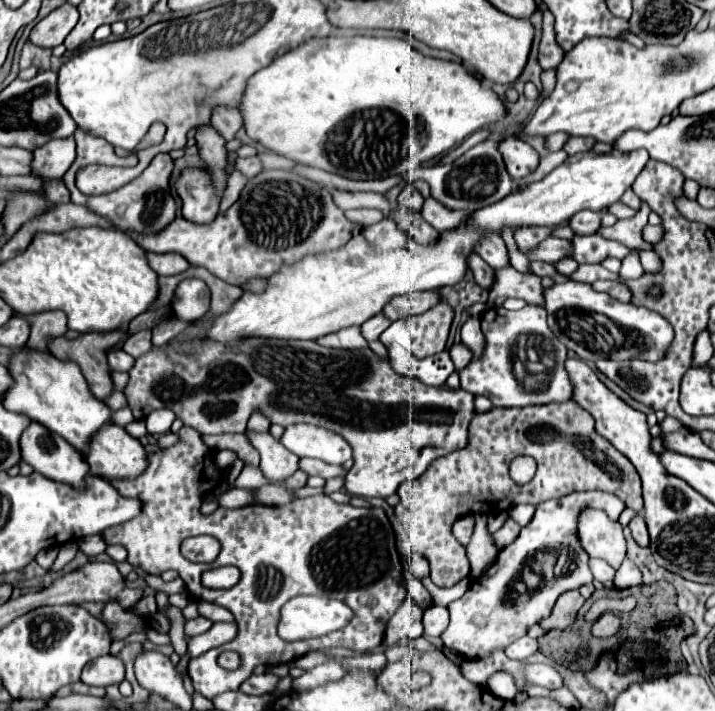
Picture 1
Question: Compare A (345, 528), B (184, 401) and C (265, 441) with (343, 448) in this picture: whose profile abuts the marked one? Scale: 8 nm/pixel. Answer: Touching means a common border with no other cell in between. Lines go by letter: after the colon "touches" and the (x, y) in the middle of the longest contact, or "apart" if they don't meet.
A: apart
B: touches (329, 430)
C: touches (288, 449)

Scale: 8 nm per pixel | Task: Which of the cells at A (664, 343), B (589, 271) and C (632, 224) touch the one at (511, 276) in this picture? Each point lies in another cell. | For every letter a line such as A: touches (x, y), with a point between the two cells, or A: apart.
A: touches (544, 298)
B: apart
C: apart

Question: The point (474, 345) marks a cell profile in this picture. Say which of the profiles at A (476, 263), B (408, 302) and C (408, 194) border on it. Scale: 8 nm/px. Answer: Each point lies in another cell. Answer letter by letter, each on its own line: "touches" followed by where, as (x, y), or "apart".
A: apart
B: apart
C: apart

